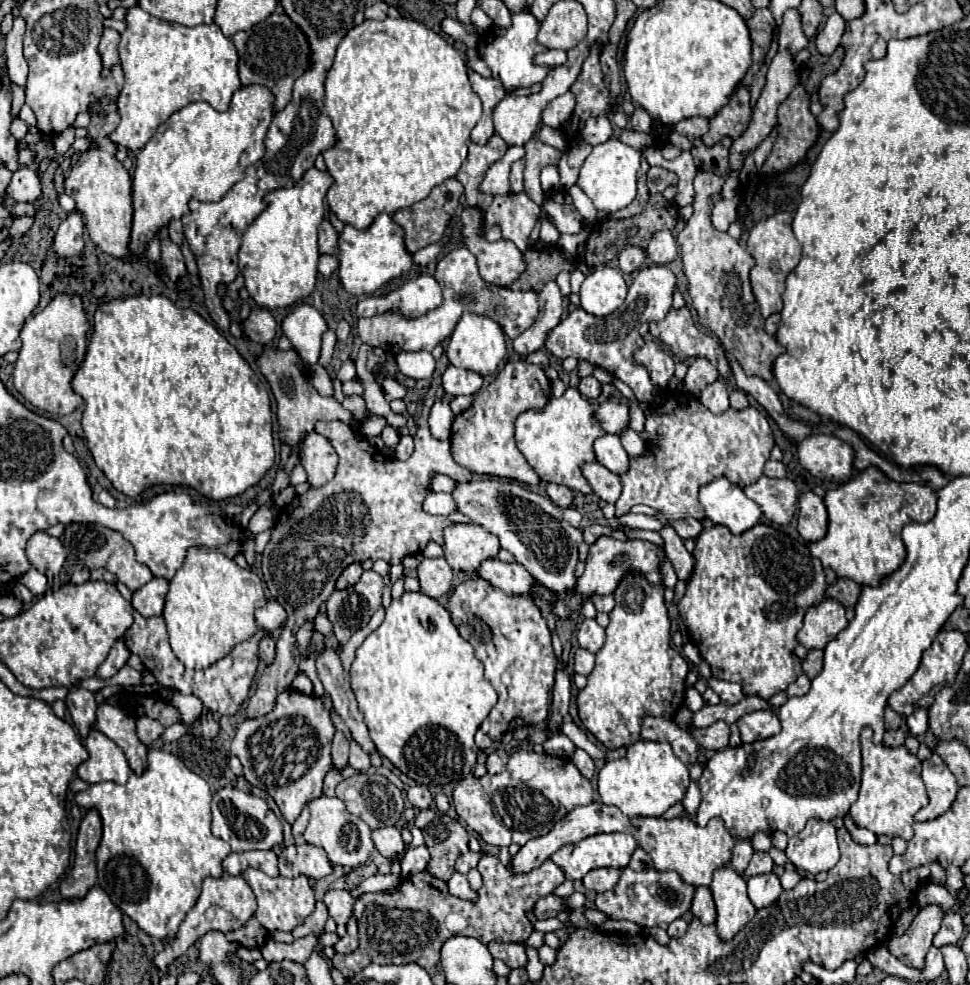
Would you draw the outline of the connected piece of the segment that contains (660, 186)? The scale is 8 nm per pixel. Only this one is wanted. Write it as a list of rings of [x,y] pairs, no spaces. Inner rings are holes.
[[[651,166],[649,172],[647,172],[647,188],[649,188],[651,194],[663,192],[667,186],[671,186],[675,182],[677,182],[677,174],[675,172],[669,172],[665,168]]]

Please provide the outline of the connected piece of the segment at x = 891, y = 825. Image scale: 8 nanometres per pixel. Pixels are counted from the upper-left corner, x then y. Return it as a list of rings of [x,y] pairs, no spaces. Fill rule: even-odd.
[[[863,728],[861,732],[861,752],[863,752],[863,782],[859,798],[851,806],[849,816],[857,826],[863,826],[877,836],[885,834],[891,838],[899,836],[903,840],[911,840],[913,816],[929,802],[925,784],[921,780],[919,758],[907,752],[905,746],[899,748],[887,748],[883,744],[875,746],[871,742],[871,728]]]

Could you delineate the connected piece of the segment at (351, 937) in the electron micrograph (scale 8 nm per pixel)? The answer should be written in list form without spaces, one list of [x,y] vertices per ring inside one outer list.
[[[352,916],[346,926],[347,933],[345,938],[340,938],[339,942],[333,946],[337,954],[351,954],[357,950],[357,920]]]

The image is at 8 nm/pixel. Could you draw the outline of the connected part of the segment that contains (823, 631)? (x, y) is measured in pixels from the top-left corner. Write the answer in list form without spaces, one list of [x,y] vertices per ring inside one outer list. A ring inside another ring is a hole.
[[[825,598],[817,606],[809,608],[805,616],[805,624],[797,634],[797,640],[807,648],[807,650],[823,650],[835,634],[847,628],[847,618],[845,618],[845,608],[831,600]]]

